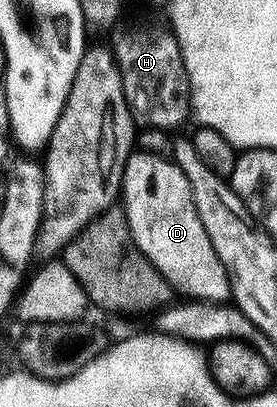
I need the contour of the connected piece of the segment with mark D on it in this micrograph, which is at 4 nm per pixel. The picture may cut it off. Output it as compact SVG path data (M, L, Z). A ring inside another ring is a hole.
M133 152L128 155L122 168L122 209L130 224L134 244L154 264L156 271L172 285L177 295L197 302L227 303L231 284L228 283L226 268L222 266L214 245L202 226L198 210L191 196L190 182L172 158L159 158L153 154Z

